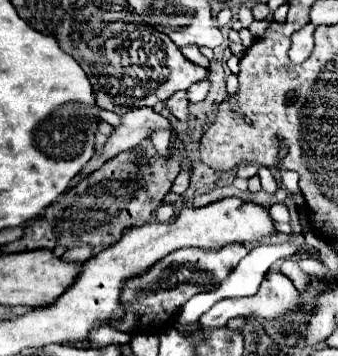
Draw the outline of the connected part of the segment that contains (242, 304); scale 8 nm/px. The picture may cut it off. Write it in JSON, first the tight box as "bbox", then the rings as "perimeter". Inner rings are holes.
{"bbox":[200,269,302,327],"perimeter":[[[270,269],[266,281],[262,281],[260,291],[252,297],[240,297],[240,299],[228,299],[226,301],[226,309],[218,309],[218,303],[200,317],[200,325],[204,327],[224,327],[230,319],[242,317],[256,317],[256,319],[266,319],[266,321],[282,321],[288,315],[298,315],[302,313],[302,301],[300,301],[300,293],[298,289],[292,285],[292,281],[282,275],[278,269]]]}

